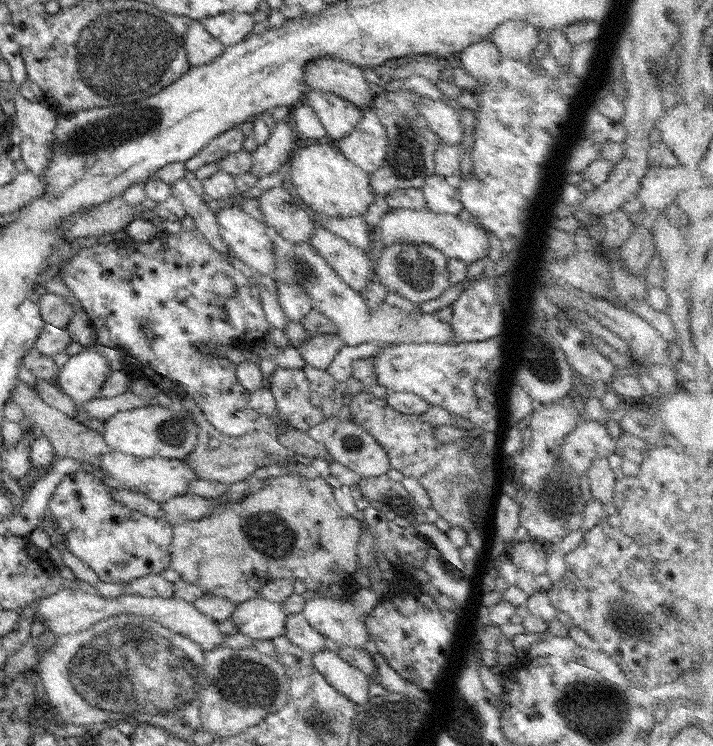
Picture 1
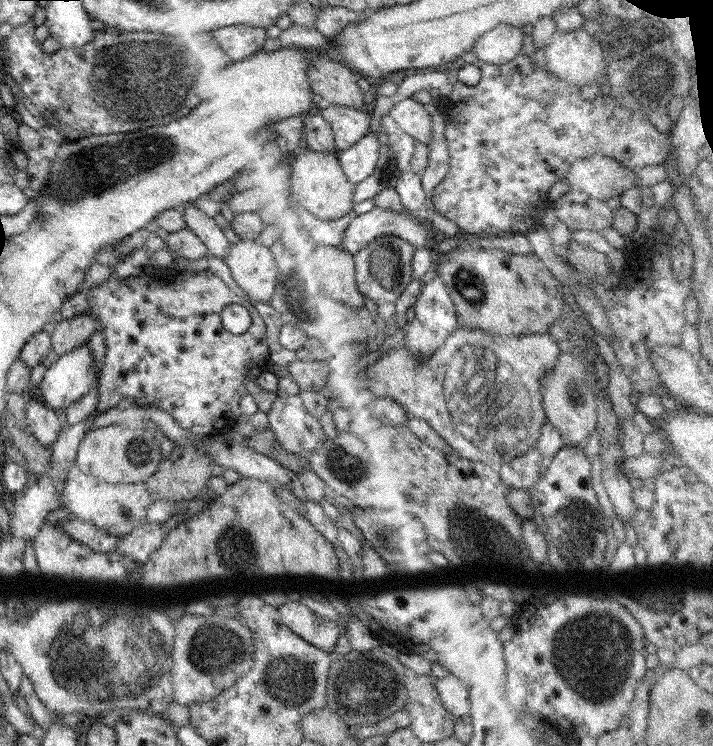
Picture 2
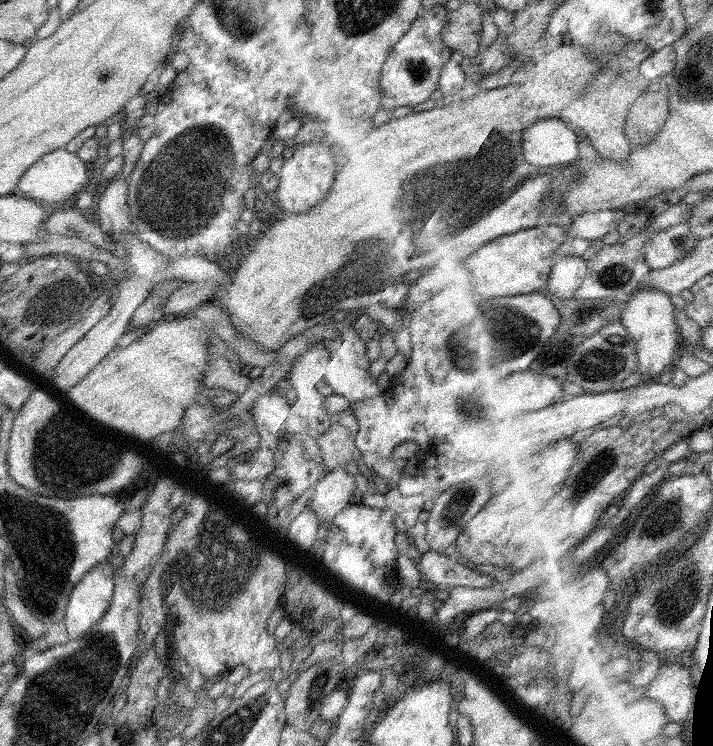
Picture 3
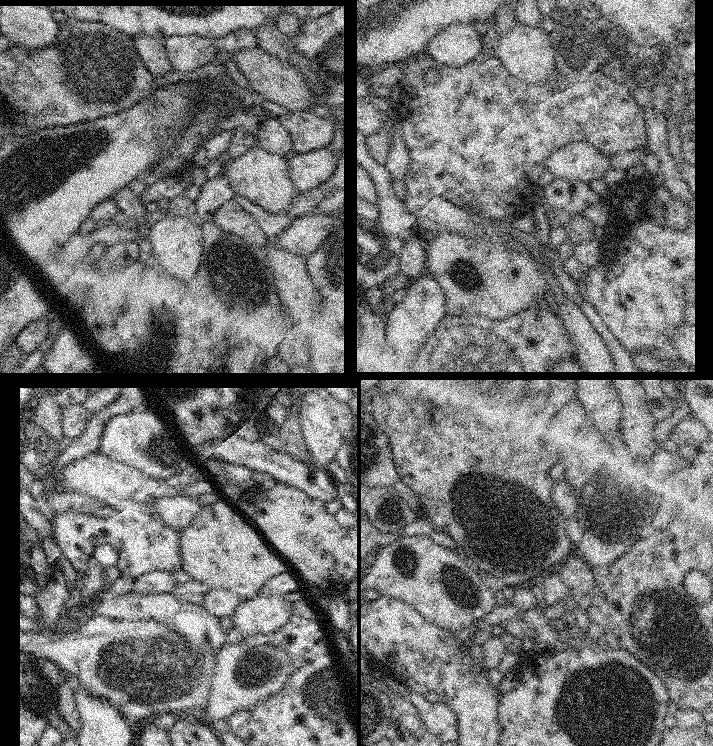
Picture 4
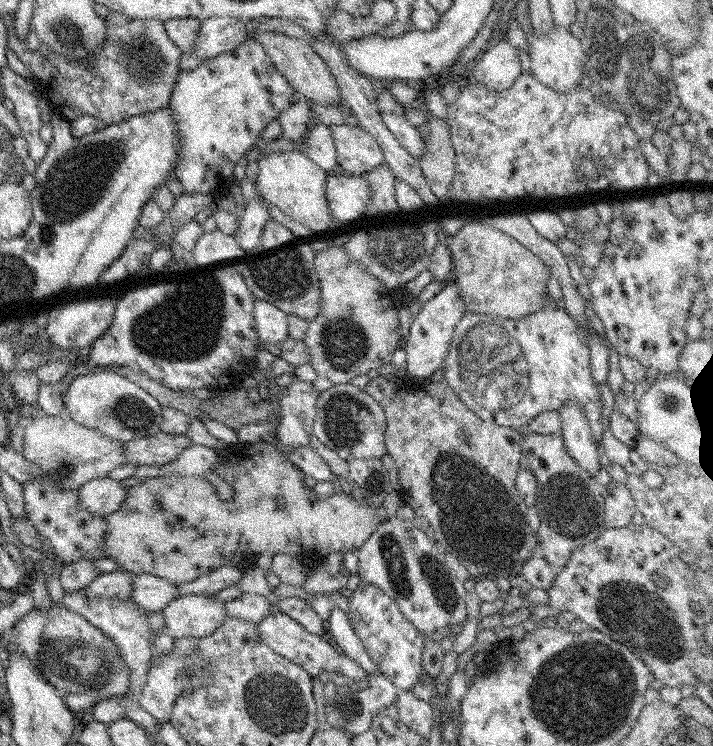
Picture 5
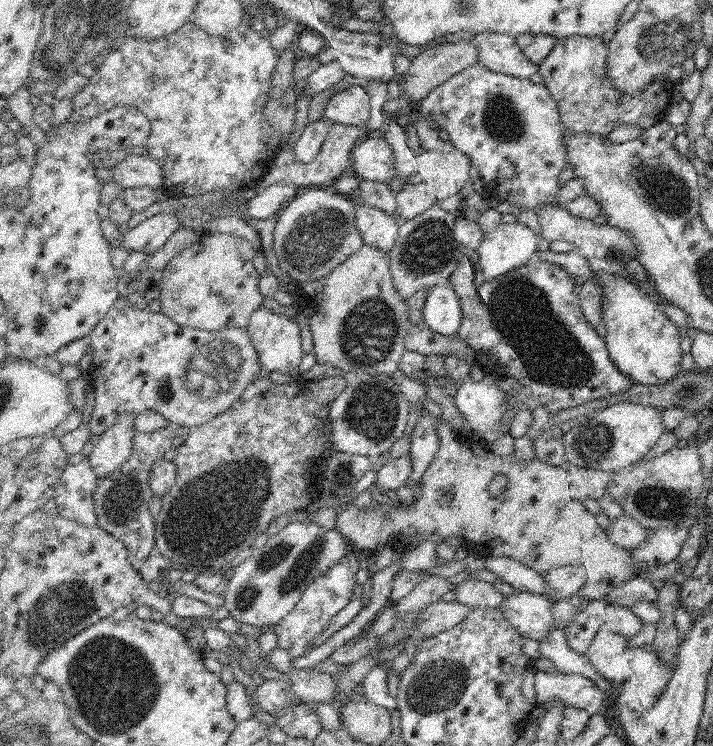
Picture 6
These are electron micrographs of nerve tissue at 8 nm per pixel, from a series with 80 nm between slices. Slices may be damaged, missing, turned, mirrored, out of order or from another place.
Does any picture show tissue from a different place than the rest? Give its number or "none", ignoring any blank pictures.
3

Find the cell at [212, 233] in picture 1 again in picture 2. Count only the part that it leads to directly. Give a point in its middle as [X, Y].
[200, 224]

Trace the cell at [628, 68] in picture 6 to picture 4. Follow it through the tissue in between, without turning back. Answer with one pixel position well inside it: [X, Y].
[25, 19]

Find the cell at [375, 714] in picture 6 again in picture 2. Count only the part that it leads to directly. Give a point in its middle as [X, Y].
[323, 728]

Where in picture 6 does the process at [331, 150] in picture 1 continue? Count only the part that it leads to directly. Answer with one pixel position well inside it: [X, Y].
[433, 177]

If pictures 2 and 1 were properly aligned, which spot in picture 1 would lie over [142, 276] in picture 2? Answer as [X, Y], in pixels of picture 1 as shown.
[123, 247]

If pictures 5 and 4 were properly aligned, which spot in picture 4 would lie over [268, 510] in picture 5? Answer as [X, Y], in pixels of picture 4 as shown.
[285, 541]

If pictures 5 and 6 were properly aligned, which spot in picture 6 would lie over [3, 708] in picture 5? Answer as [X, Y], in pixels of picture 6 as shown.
[705, 732]

